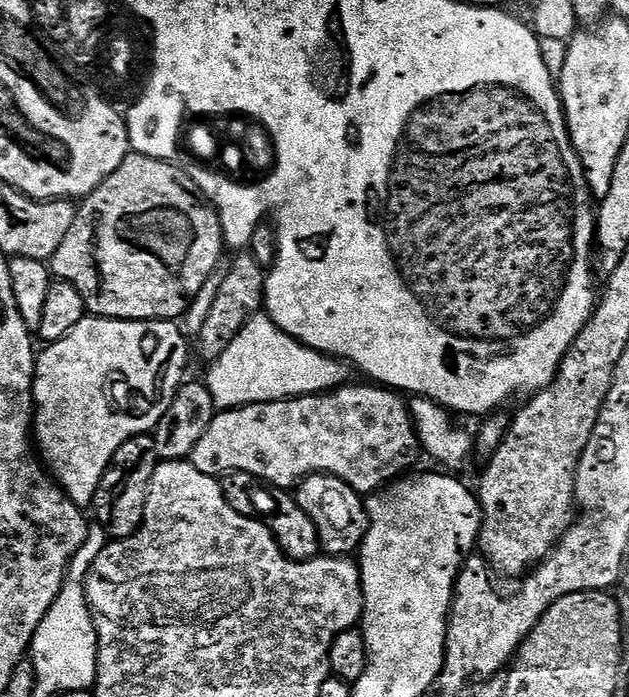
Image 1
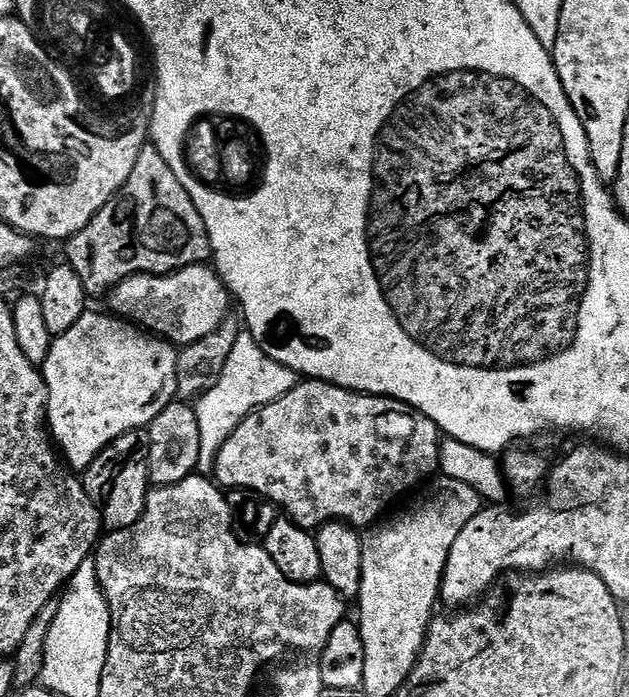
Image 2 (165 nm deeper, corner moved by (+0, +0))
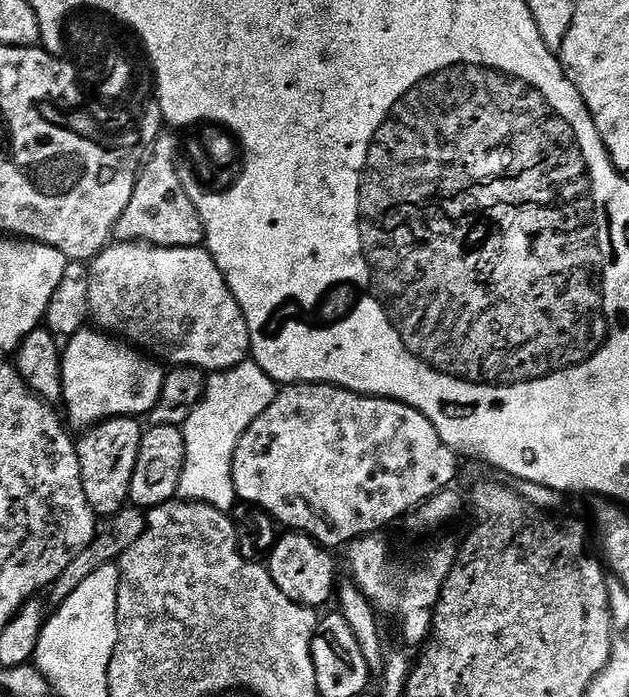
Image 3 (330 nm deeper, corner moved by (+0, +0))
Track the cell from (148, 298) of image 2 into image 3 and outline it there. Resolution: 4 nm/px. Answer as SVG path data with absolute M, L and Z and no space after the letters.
M116 242L89 263L89 315L101 331L128 341L173 367L200 368L212 374L247 361L249 327L217 264L203 247L156 248L139 242Z

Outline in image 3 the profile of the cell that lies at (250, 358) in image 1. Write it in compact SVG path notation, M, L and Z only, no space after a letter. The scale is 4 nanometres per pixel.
M245 362L232 369L208 376L208 389L204 399L187 413L188 421L183 421L182 424L186 438L186 466L180 483L179 499L208 504L211 508L219 508L222 512L231 513L233 511L232 507L238 504L232 477L234 450L244 431L254 422L254 418L261 416L270 406L270 402L274 402L277 391L276 381L270 379L254 362Z

